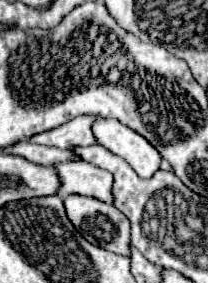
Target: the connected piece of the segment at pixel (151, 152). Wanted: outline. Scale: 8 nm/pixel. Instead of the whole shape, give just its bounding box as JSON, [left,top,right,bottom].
[93,119,161,179]

